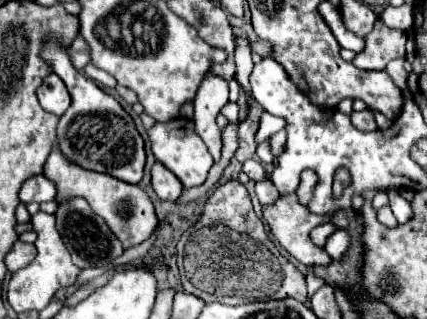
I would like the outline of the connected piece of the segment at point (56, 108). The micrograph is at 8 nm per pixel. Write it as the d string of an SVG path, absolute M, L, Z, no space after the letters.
M48 74L44 78L42 86L38 88L38 100L40 100L44 110L48 110L56 116L62 116L64 110L68 110L68 106L72 102L64 82L56 74Z

